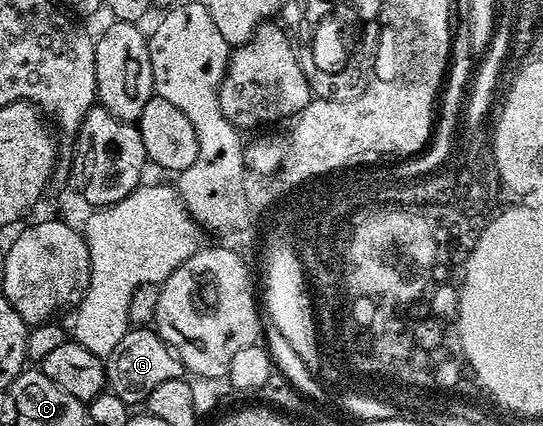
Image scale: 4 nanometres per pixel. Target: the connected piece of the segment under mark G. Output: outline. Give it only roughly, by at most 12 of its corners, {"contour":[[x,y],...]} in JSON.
{"contour":[[131,328],[104,359],[108,389],[131,408],[180,378],[153,328]]}

